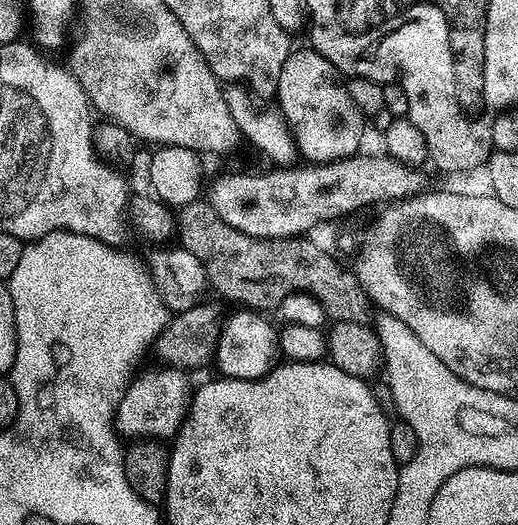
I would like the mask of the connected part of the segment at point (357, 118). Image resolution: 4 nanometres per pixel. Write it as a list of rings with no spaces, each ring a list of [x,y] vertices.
[[[310,48],[292,49],[281,68],[275,94],[279,98],[278,113],[287,123],[294,149],[299,149],[308,163],[336,162],[360,153],[364,116],[353,104],[339,71],[325,56]]]

